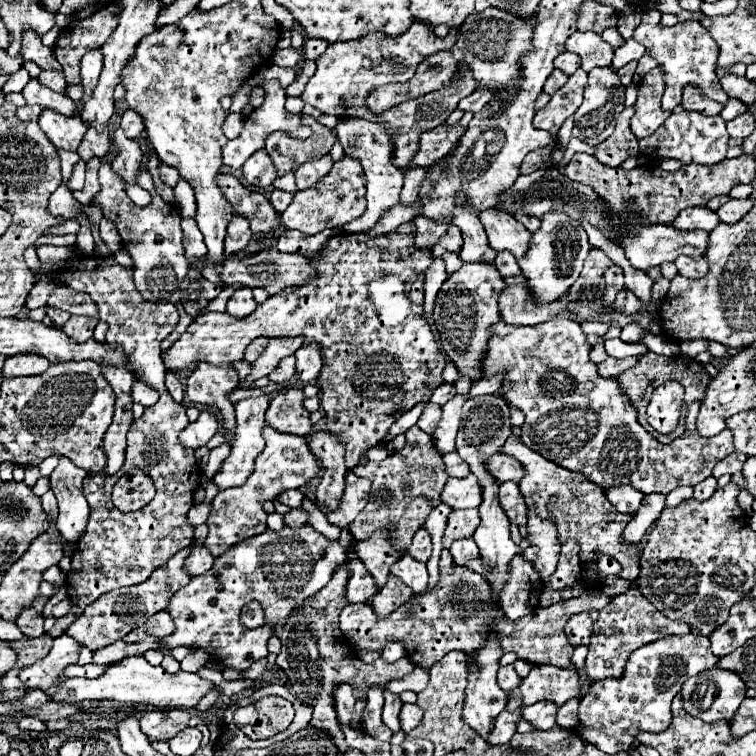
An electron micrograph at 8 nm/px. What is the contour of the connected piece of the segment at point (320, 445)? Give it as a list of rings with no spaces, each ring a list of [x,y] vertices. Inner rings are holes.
[[[316,431],[310,433],[310,451],[320,459],[324,467],[322,481],[316,491],[316,499],[320,505],[326,507],[326,511],[334,511],[340,503],[342,489],[344,489],[344,445],[340,439],[328,431]]]

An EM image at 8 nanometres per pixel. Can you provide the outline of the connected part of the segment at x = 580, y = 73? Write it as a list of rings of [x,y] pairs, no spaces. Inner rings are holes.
[[[578,69],[574,75],[570,75],[568,83],[552,95],[548,105],[534,115],[534,127],[548,131],[554,141],[558,139],[558,129],[562,123],[580,107],[582,103],[582,91],[586,87],[586,71]]]

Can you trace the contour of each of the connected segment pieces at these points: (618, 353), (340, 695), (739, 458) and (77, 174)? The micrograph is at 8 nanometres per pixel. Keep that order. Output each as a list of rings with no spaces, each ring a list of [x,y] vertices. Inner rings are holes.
[[[606,339],[604,341],[606,345],[606,353],[612,355],[612,357],[626,357],[626,355],[644,355],[648,351],[646,345],[642,343],[624,343],[622,339]]]
[[[338,685],[338,689],[334,691],[334,701],[336,701],[336,711],[338,711],[338,719],[342,725],[350,727],[352,721],[352,711],[354,711],[354,691],[350,685]]]
[[[734,451],[732,455],[728,455],[726,459],[722,459],[720,463],[716,463],[716,467],[714,467],[714,477],[718,479],[720,475],[724,475],[724,473],[736,473],[736,471],[740,471],[742,469],[742,465],[744,465],[744,461],[748,459],[748,455],[744,455],[744,453],[738,453],[738,451]]]
[[[81,159],[75,165],[72,175],[68,181],[68,187],[72,190],[80,190],[84,186],[86,163]]]

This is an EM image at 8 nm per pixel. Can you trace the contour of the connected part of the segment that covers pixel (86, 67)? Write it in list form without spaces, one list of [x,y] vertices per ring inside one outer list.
[[[90,49],[82,59],[82,87],[84,87],[82,101],[90,99],[94,85],[98,83],[100,71],[102,71],[102,53],[100,49]]]

